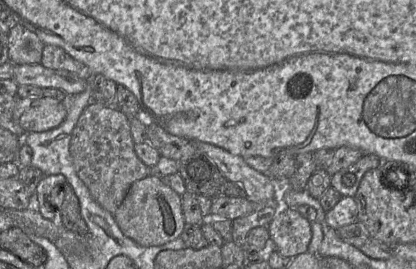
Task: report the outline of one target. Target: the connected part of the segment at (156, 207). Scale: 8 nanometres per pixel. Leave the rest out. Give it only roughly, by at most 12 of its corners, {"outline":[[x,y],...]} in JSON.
{"outline":[[156,176],[134,182],[113,215],[144,247],[179,238],[181,196]]}

